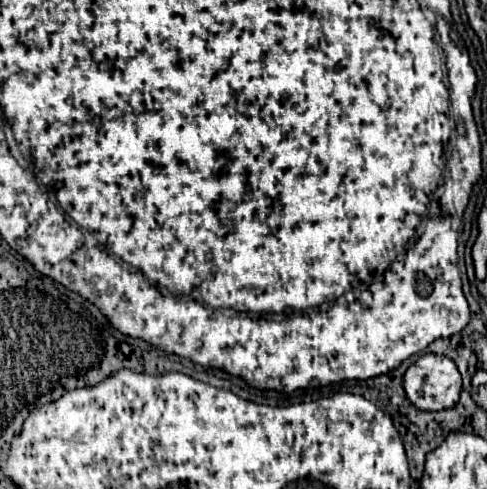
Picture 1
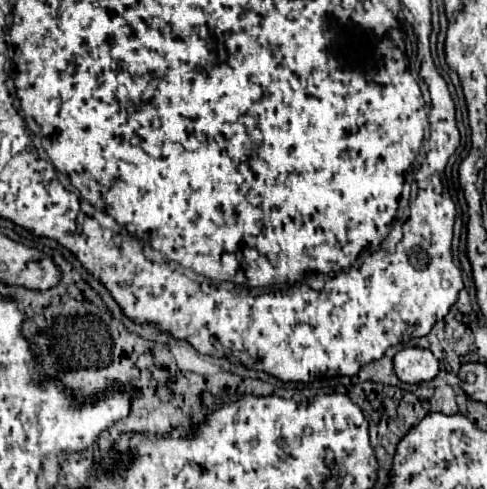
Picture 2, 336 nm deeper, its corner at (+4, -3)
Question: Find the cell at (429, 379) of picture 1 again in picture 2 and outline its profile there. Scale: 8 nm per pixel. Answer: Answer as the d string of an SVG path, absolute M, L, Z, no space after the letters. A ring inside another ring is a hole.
M403 348L393 358L393 370L401 382L419 384L437 376L439 362L427 348Z

